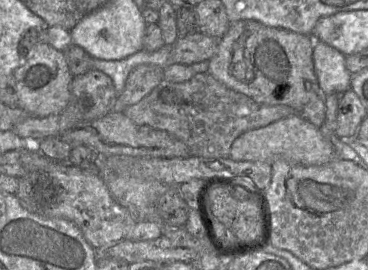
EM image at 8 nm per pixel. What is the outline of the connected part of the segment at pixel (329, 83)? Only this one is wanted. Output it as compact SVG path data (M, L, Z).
M315 40L313 48L314 70L323 96L341 95L350 88L352 75L345 67L346 57L332 46Z

